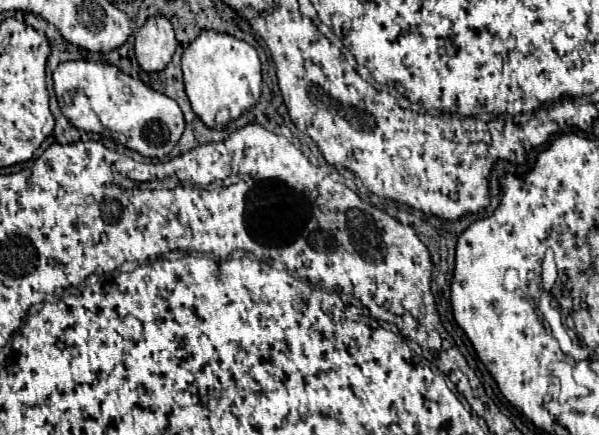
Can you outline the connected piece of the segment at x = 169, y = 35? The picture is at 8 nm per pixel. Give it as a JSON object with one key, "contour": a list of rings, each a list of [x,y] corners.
{"contour":[[[149,18],[135,36],[135,56],[145,72],[161,72],[175,54],[175,32],[167,18]]]}

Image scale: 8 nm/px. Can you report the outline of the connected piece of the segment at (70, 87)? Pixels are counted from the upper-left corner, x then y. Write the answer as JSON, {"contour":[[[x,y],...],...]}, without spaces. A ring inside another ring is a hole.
{"contour":[[[87,60],[61,62],[53,70],[53,88],[61,112],[71,126],[111,138],[147,158],[165,158],[185,130],[183,112],[175,100],[151,90],[141,80],[125,76],[109,64]]]}

